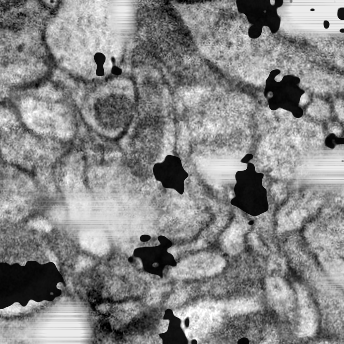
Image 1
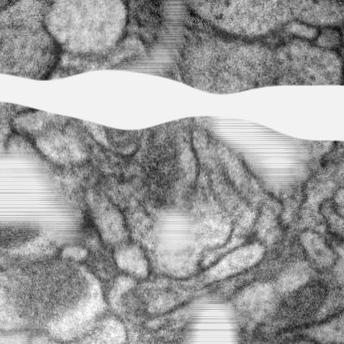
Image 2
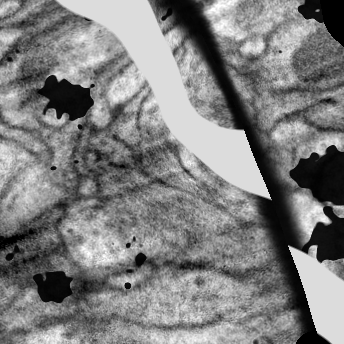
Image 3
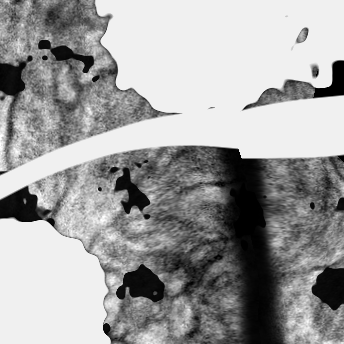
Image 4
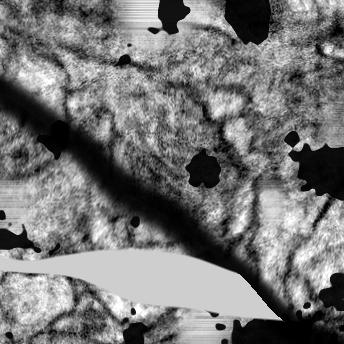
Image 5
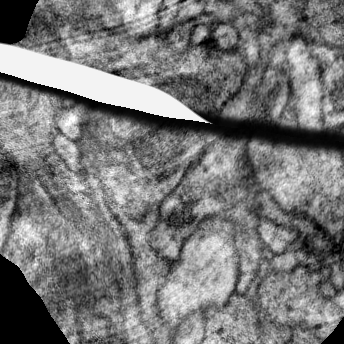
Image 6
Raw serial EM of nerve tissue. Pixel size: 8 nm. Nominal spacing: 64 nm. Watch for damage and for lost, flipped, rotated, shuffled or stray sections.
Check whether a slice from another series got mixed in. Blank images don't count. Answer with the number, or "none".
none

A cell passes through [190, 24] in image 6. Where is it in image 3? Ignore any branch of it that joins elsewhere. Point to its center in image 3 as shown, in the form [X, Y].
[117, 152]

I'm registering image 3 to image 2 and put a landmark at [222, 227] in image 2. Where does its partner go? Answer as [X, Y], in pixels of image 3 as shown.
[146, 121]

